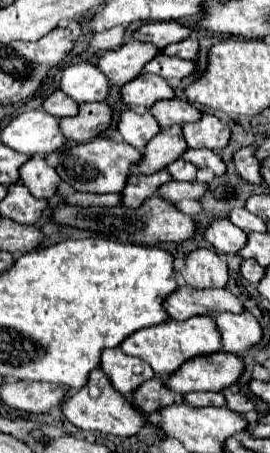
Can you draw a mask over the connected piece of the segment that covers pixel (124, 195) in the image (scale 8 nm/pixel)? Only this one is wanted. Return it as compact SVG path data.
M159 170L155 174L149 174L149 176L139 176L139 174L131 174L127 178L127 184L121 192L121 204L127 206L127 208L135 208L139 206L145 198L153 196L155 190L169 182L171 176L167 174L167 170Z

